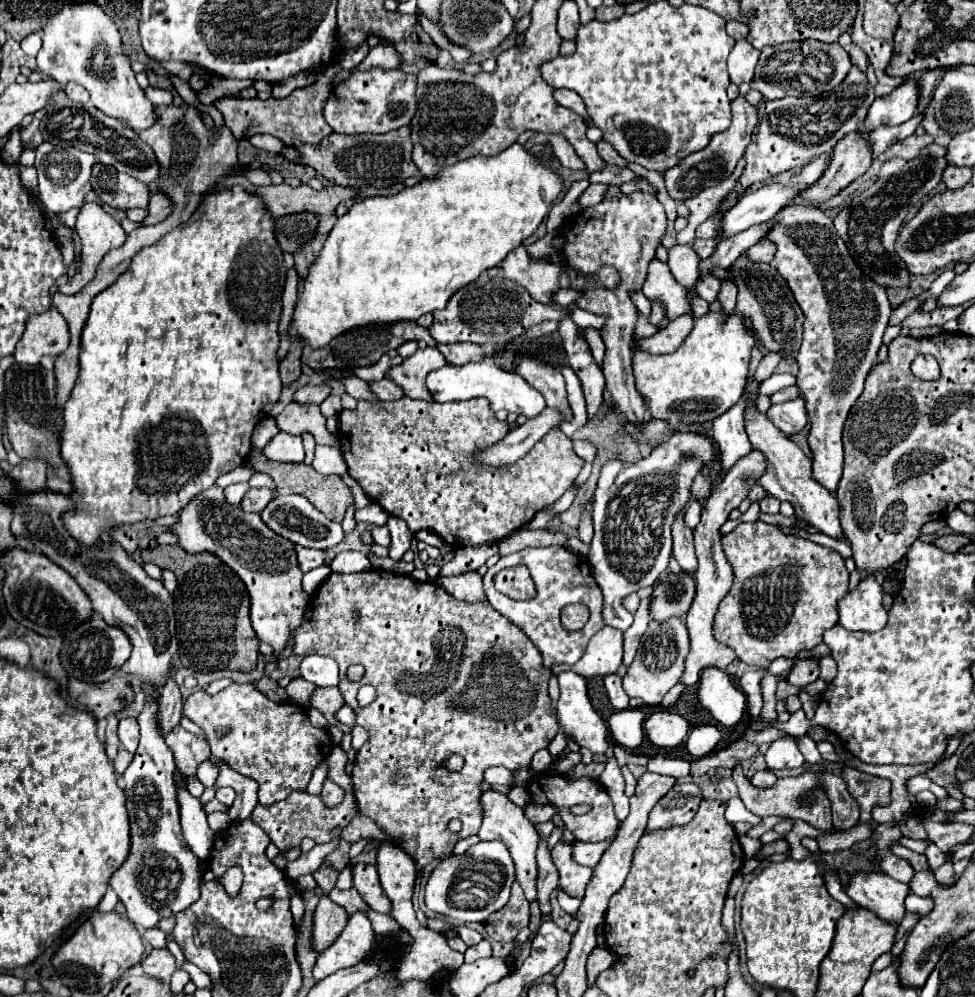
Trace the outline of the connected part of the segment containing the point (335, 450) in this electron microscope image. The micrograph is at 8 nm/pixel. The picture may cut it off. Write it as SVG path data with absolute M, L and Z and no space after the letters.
M316 445L316 457L312 467L322 473L322 475L338 475L344 477L348 473L346 469L346 461L342 457L342 451L338 445Z

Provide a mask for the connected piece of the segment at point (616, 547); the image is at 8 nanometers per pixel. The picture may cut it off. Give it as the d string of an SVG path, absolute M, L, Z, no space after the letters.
M688 431L674 433L670 441L656 447L648 457L636 463L608 459L602 465L600 479L594 491L592 521L594 539L590 543L588 563L604 595L604 623L626 631L632 625L632 613L622 605L622 599L632 591L646 587L646 581L656 581L666 571L672 555L670 525L674 515L690 501L690 485L694 477L714 459L714 445L704 435Z

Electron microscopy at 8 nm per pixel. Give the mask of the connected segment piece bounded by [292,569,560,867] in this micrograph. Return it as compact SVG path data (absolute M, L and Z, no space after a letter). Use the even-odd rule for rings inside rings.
M368 569L368 571L360 571L360 573L348 573L348 575L340 575L340 573L332 573L312 595L310 605L306 609L306 617L302 619L302 625L298 625L298 629L294 629L292 633L292 653L304 657L306 653L318 653L318 655L326 655L332 657L338 667L340 667L340 691L342 697L346 701L346 705L350 705L356 713L356 725L364 727L368 731L368 741L364 743L364 747L358 751L356 761L354 761L354 771L352 771L352 781L354 781L354 797L358 803L358 811L366 817L370 817L398 847L402 847L404 853L408 853L418 865L428 865L434 859L442 859L448 857L454 849L454 845L460 839L466 839L470 835L476 835L482 823L482 805L480 805L480 795L482 795L482 781L484 781L484 771L488 767L496 767L502 765L510 771L520 771L520 769L528 769L530 779L534 779L538 773L532 769L530 761L534 757L536 751L546 749L550 745L550 741L554 739L554 735L560 731L558 721L554 717L554 703L548 697L548 681L552 677L552 671L548 671L542 665L542 657L538 653L538 649L534 647L534 643L526 637L526 633L522 633L512 621L506 621L506 617L502 617L498 611L492 609L492 605L488 601L480 601L480 603L466 603L460 601L456 597L452 597L450 593L446 593L444 587L440 587L438 583L428 583L428 581L416 581L412 577L406 575L396 575L384 569ZM360 663L366 673L360 681L352 683L346 677L346 669L348 665ZM362 685L372 685L376 687L378 695L376 701L368 707L358 707L356 703L356 693ZM452 753L460 753L464 757L464 769L458 773L450 773L444 767L444 761L452 755ZM452 819L460 819L462 821L462 829L460 833L452 833L448 829L448 823Z

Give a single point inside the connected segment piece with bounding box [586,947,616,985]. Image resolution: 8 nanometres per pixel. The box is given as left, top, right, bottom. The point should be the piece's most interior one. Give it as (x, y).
(600, 959)

